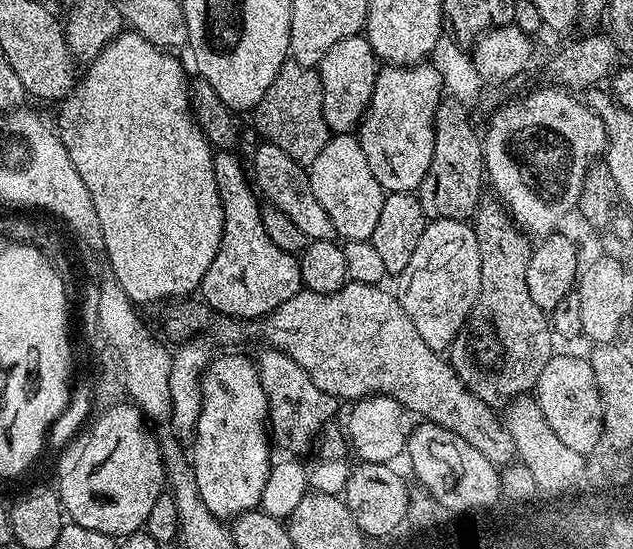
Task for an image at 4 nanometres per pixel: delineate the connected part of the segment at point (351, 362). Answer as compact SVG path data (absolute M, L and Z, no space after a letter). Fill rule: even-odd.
M349 281L334 293L316 293L302 288L300 293L291 295L287 303L279 303L279 307L275 307L275 311L271 311L266 317L242 319L218 316L216 320L217 341L225 345L221 347L237 347L240 346L237 345L240 341L245 341L248 337L262 337L268 348L278 349L280 353L295 359L295 363L299 363L299 367L303 367L303 371L311 375L315 387L319 387L319 391L323 391L328 397L342 397L346 403L354 403L373 394L390 396L410 414L418 413L418 418L434 421L439 427L459 435L459 439L467 439L467 443L471 443L475 451L487 455L493 465L504 467L514 460L517 447L506 431L502 418L493 414L496 413L494 406L483 403L483 399L479 399L461 382L448 360L438 350L423 343L407 311L403 311L396 296L390 290L388 293L381 285Z

